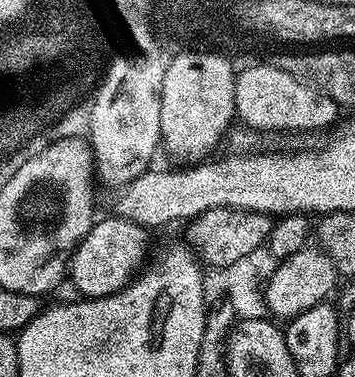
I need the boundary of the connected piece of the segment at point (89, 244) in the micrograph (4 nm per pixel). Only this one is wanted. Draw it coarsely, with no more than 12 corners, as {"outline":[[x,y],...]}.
{"outline":[[98,218],[67,268],[78,296],[102,299],[146,266],[150,232]]}

